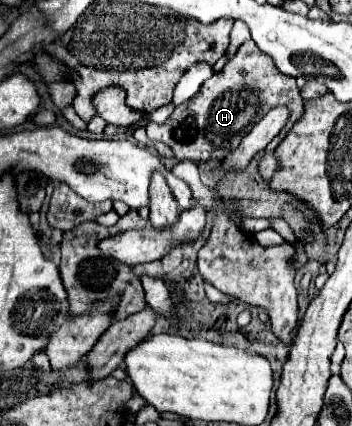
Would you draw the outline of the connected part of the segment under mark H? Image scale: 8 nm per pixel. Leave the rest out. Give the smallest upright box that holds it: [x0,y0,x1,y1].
[145,41,301,163]

